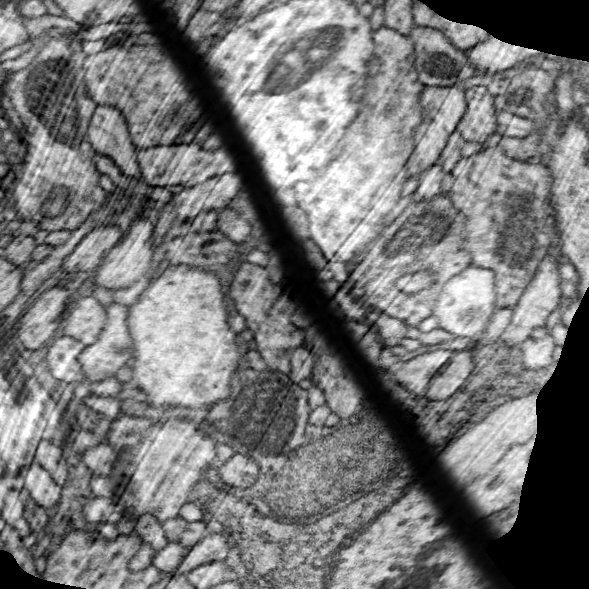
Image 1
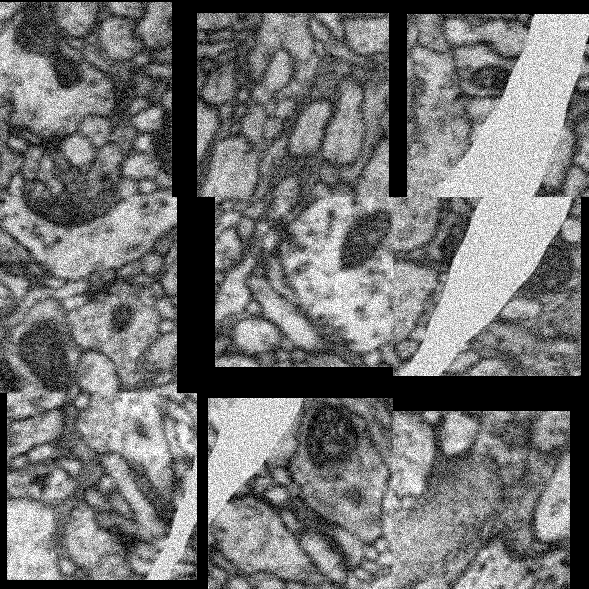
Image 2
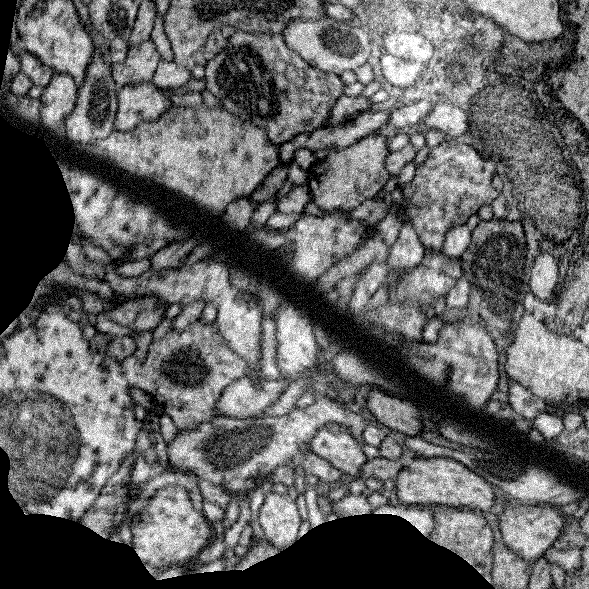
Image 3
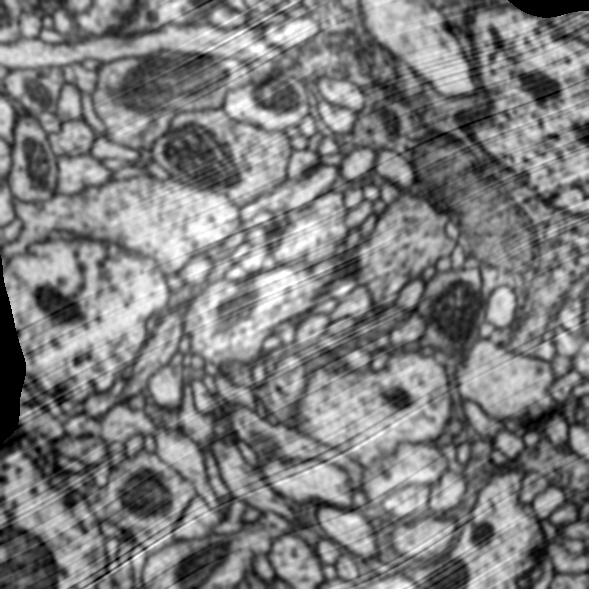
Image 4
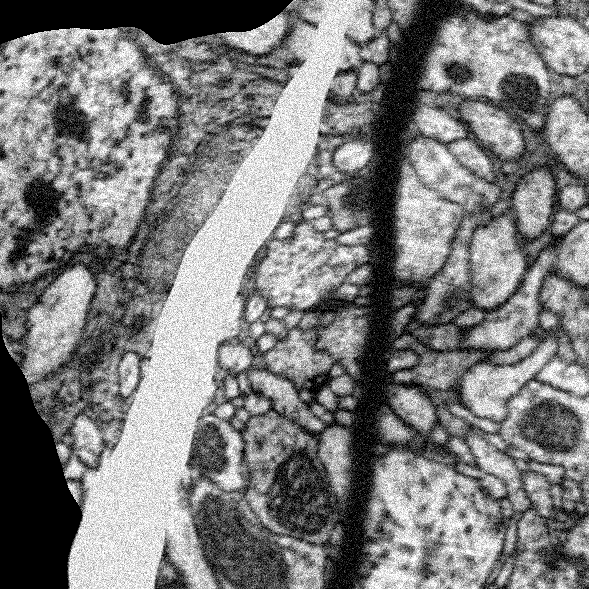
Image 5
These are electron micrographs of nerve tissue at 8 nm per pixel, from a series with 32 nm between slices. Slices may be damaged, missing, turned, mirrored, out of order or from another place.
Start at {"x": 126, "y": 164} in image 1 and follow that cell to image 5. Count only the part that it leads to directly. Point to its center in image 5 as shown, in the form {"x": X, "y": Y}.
{"x": 572, "y": 378}

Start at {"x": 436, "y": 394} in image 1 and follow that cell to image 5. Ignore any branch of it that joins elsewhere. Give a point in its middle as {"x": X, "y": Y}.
{"x": 129, "y": 367}

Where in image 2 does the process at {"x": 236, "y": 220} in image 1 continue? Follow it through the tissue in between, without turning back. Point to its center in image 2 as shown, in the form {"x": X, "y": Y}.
{"x": 73, "y": 467}

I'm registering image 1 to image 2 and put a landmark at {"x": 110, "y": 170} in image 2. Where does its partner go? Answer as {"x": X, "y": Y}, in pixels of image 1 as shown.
{"x": 75, "y": 514}

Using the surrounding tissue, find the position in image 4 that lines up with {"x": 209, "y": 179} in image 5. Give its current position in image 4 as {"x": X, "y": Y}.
{"x": 491, "y": 217}

